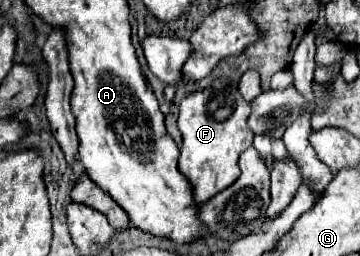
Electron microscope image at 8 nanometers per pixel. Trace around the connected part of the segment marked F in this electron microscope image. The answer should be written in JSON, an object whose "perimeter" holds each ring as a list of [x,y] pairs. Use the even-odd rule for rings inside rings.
{"perimeter":[[[217,76],[207,88],[185,96],[179,104],[179,130],[183,134],[179,170],[193,184],[193,198],[201,206],[239,178],[239,154],[253,144],[253,132],[247,124],[249,102],[243,100],[237,86]]]}

